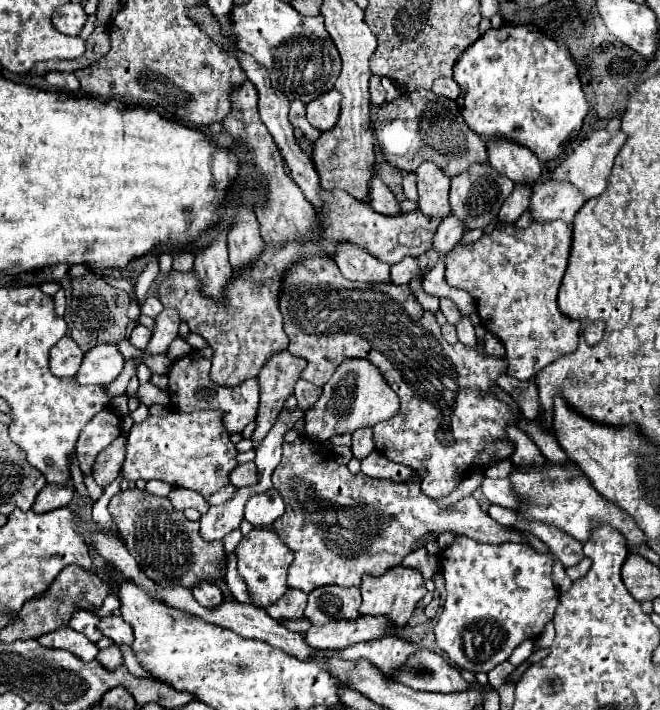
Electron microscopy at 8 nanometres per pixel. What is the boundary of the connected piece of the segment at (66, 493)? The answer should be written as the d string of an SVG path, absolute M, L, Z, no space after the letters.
M45 485L41 489L41 493L37 495L35 503L33 503L33 511L35 513L47 513L47 511L53 511L53 509L59 509L59 507L65 507L71 497L73 497L75 489L73 485L69 487L59 487L59 485Z

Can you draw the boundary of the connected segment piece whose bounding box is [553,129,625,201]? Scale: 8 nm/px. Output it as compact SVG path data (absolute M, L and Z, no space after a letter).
M617 129L617 131L593 131L591 137L587 137L555 171L553 171L553 179L555 181L569 181L573 183L585 197L585 201L589 201L591 197L601 195L607 189L607 177L611 173L613 167L613 159L617 155L617 151L621 149L621 145L625 143L625 135Z

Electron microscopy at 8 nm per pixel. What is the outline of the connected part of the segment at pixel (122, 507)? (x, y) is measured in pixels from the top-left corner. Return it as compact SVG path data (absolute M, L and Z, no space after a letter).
M141 489L119 491L109 501L109 513L115 519L129 553L153 581L159 581L161 585L183 585L191 589L207 577L223 575L223 543L205 543L199 537L199 523L189 521L181 511L175 511L167 497L153 497Z

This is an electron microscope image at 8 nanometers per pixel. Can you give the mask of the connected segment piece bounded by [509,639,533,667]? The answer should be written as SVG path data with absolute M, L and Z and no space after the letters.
M527 639L527 641L523 641L523 643L513 651L513 655L509 657L509 661L511 661L515 667L519 667L531 653L533 653L533 641Z

